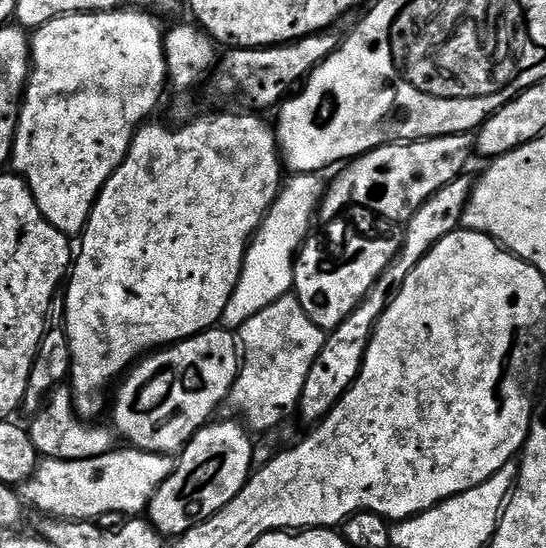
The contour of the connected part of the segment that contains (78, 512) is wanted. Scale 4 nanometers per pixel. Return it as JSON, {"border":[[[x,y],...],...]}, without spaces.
{"border":[[[115,447],[95,458],[75,461],[43,460],[37,471],[21,486],[23,502],[35,505],[42,515],[68,521],[106,519],[109,513],[142,515],[149,510],[150,500],[174,473],[176,461],[165,453],[149,453],[133,447]]]}

